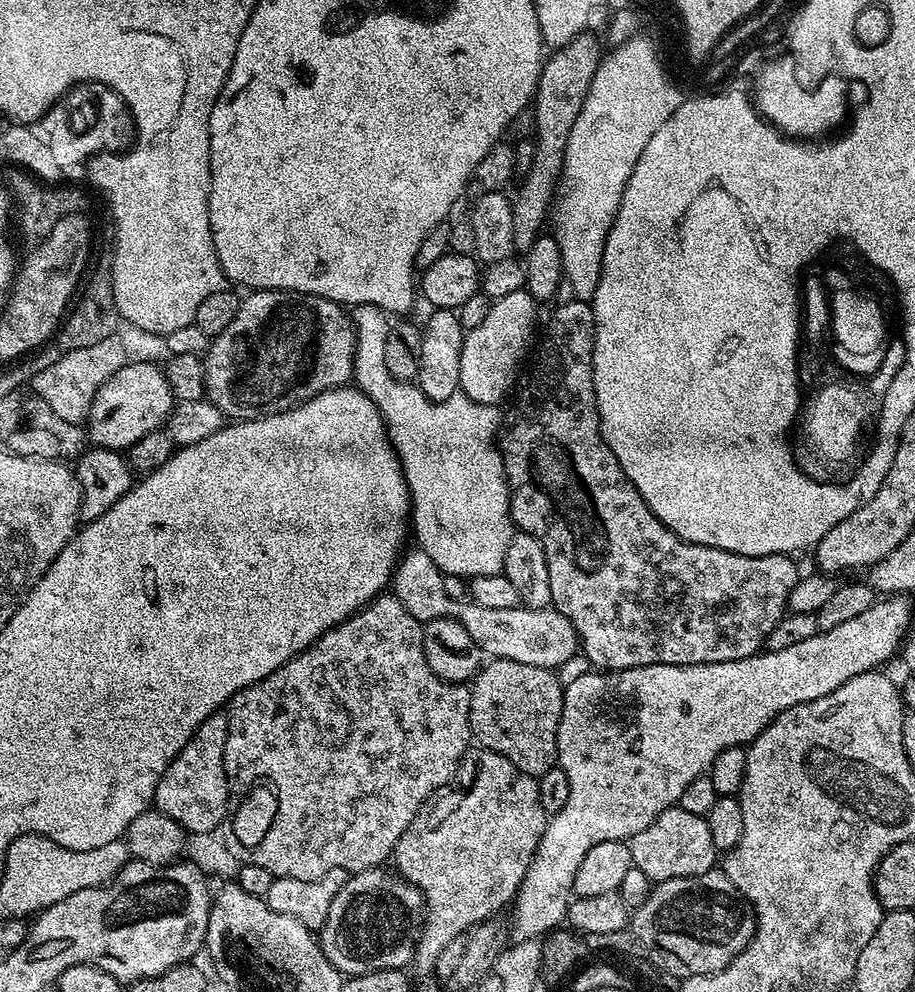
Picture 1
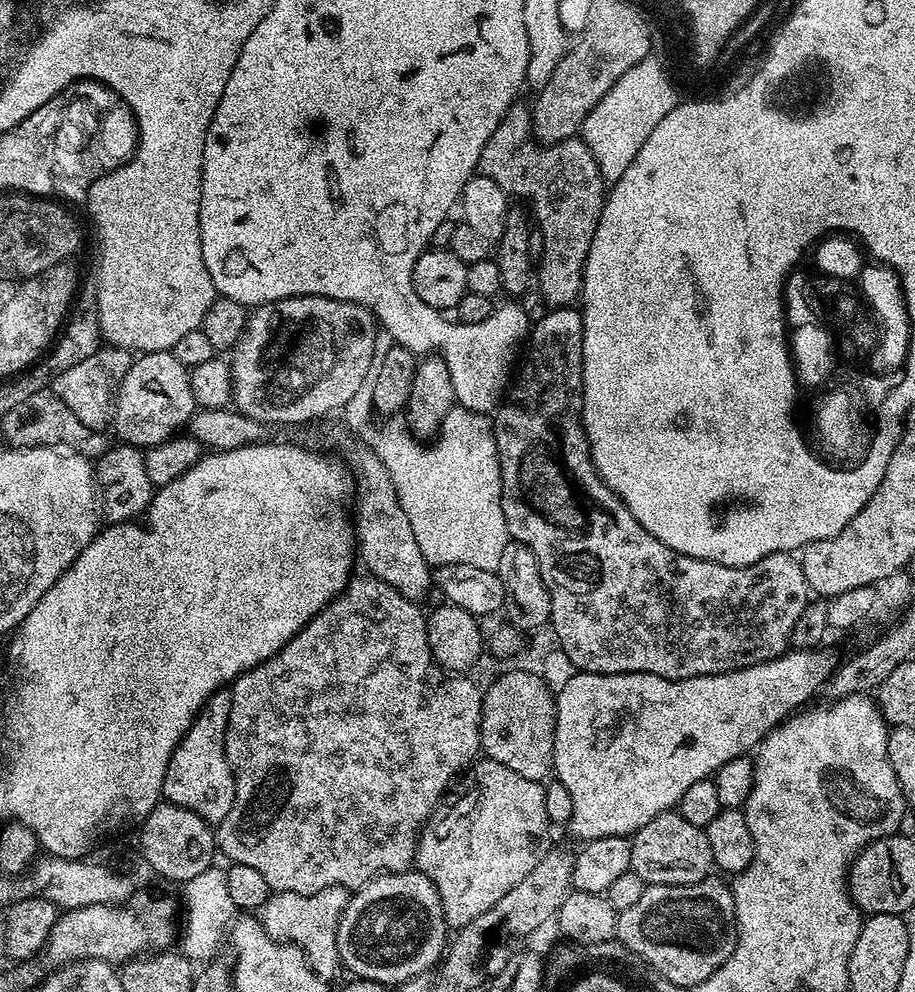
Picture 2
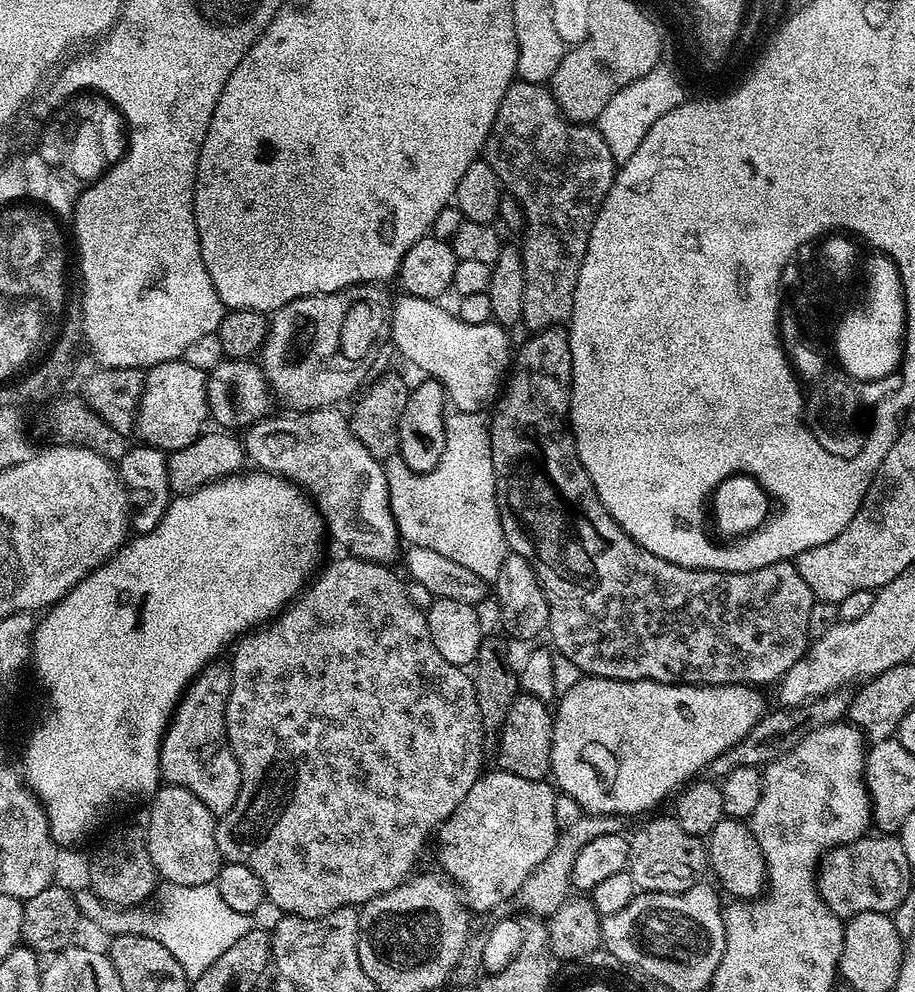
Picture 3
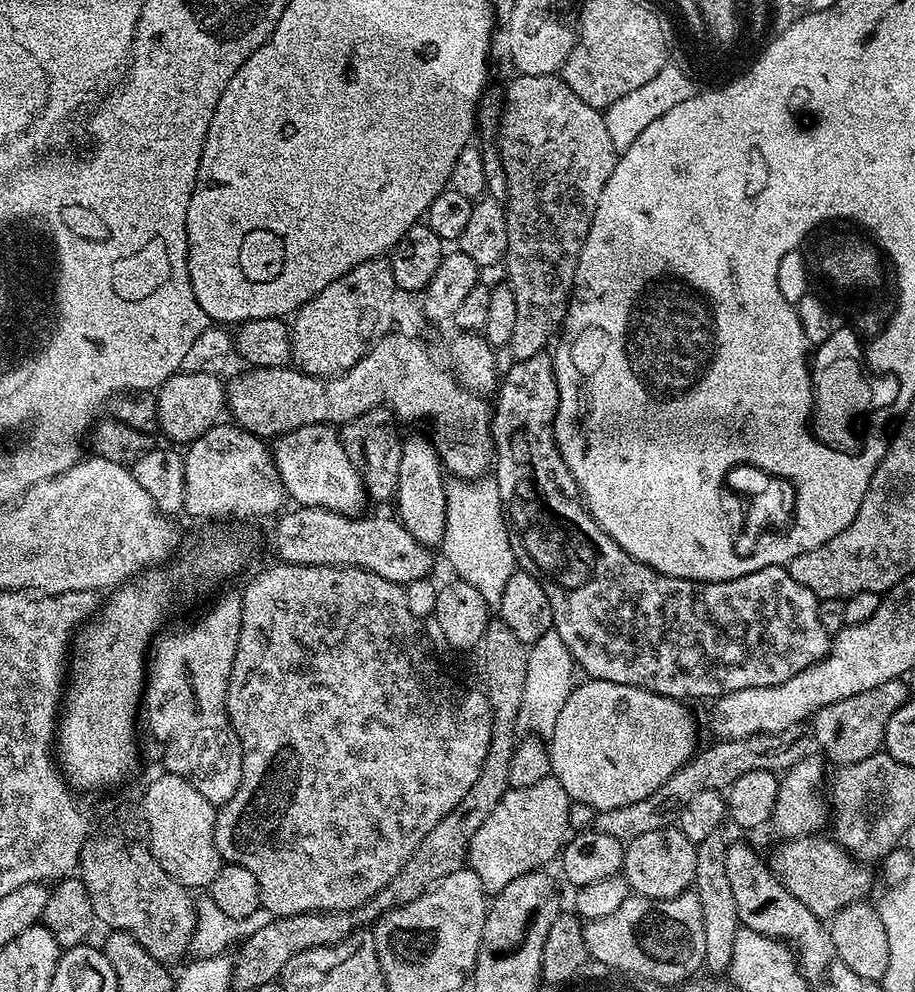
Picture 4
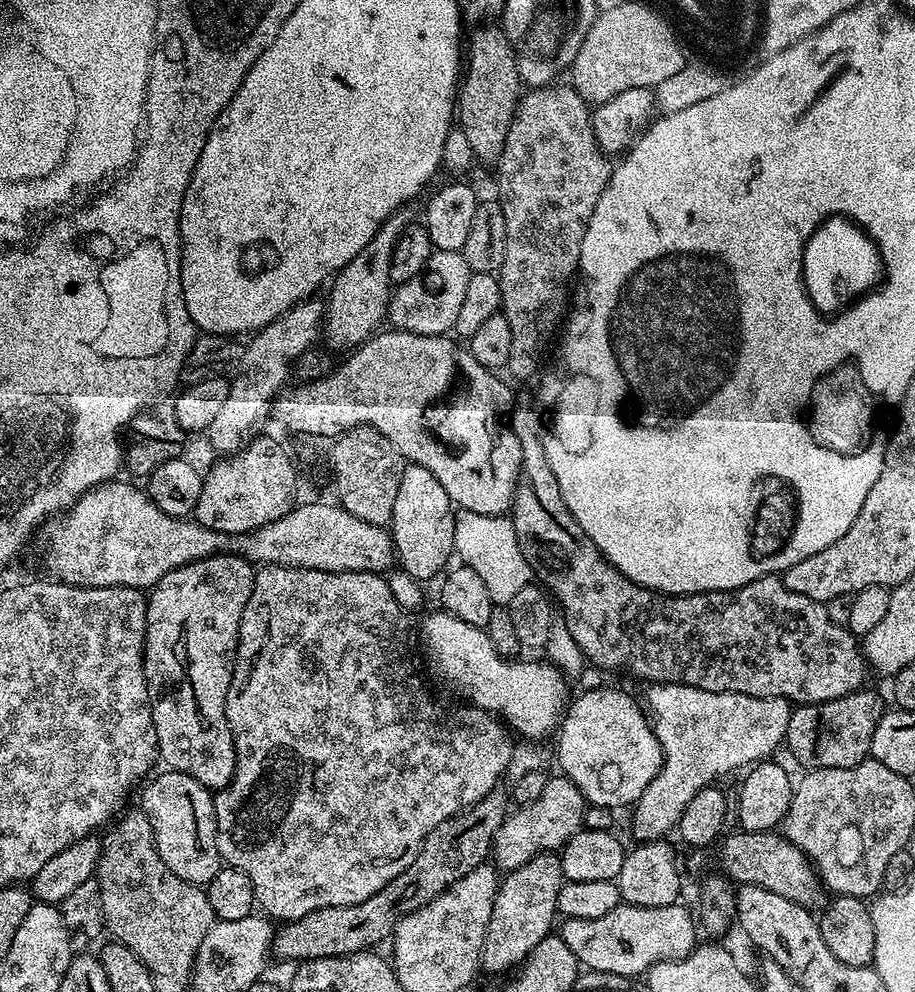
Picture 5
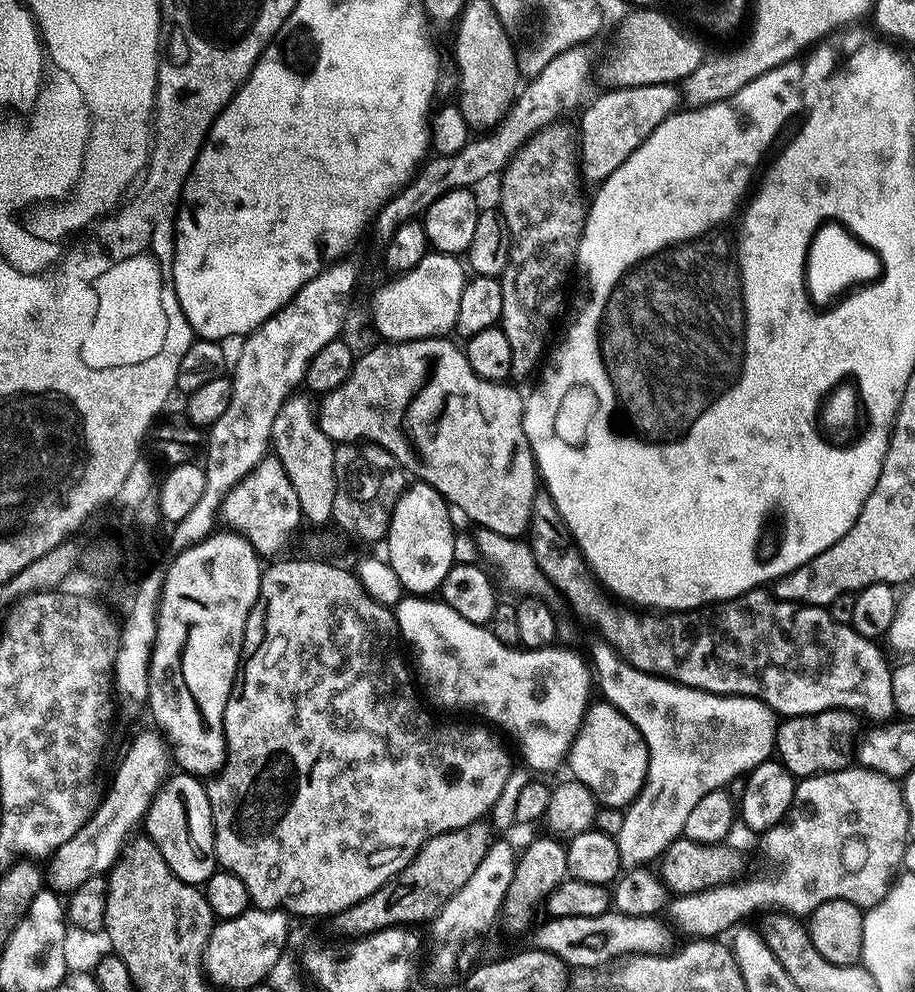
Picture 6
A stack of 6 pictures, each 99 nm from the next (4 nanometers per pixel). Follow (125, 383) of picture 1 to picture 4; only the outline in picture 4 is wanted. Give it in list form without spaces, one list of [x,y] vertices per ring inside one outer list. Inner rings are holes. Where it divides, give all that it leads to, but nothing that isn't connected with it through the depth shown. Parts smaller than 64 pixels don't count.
[[[179,371],[165,384],[160,385],[155,397],[156,422],[159,431],[164,431],[164,436],[168,439],[165,441],[176,446],[187,446],[193,444],[198,438],[202,438],[202,434],[206,434],[206,430],[221,423],[226,412],[226,384],[216,374],[194,374]]]

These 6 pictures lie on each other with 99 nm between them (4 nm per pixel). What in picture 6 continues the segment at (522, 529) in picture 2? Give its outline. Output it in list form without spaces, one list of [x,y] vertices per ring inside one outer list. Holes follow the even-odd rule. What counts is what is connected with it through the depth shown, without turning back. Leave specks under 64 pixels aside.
[[[544,490],[537,491],[536,501],[532,507],[531,536],[530,547],[544,576],[558,592],[564,594],[573,610],[582,619],[589,620],[596,627],[595,631],[615,648],[616,653],[638,670],[719,696],[752,696],[784,718],[843,708],[859,714],[864,720],[872,720],[868,722],[873,725],[881,726],[889,723],[897,715],[894,693],[891,692],[890,685],[892,668],[884,657],[883,650],[879,648],[881,645],[855,632],[851,624],[834,622],[827,607],[791,604],[789,600],[777,600],[771,591],[753,590],[743,592],[733,600],[721,600],[711,609],[712,624],[708,620],[703,620],[695,611],[641,614],[629,607],[619,606],[605,595],[580,555],[580,549],[569,536],[564,519],[558,514],[554,502]]]

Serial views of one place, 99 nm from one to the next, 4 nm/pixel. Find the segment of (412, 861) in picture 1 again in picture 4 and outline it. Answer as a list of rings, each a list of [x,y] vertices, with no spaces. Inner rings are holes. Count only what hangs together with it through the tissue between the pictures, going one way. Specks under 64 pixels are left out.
[[[551,775],[542,778],[535,786],[509,788],[478,830],[470,838],[467,867],[478,874],[485,893],[495,894],[506,890],[514,878],[522,874],[541,871],[559,857],[569,835],[568,805],[570,797]]]

